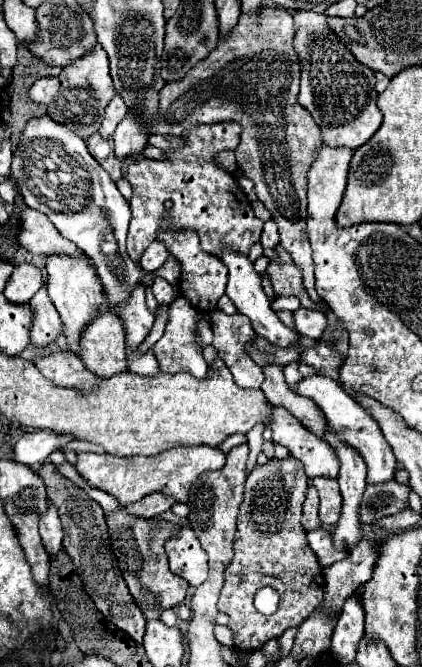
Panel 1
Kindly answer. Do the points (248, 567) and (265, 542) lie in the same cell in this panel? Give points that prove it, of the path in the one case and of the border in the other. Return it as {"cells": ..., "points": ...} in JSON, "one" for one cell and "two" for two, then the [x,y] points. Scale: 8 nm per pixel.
{"cells":"one","points":[[252,565]]}

